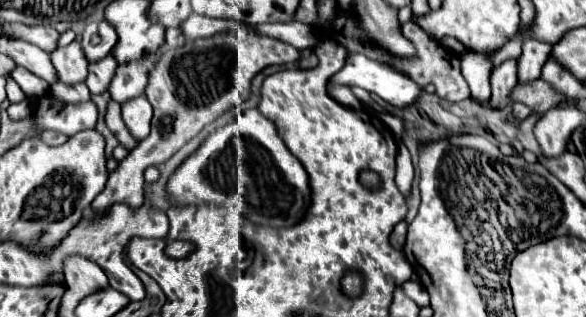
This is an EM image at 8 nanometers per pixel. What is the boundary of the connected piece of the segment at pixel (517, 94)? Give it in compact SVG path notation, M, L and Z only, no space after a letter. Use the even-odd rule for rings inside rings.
M537 78L537 80L531 80L531 82L523 82L523 84L517 84L513 90L511 90L511 102L521 102L525 106L529 106L533 112L537 114L545 114L549 112L551 108L555 108L557 104L561 102L567 102L569 98L555 92L545 80Z

